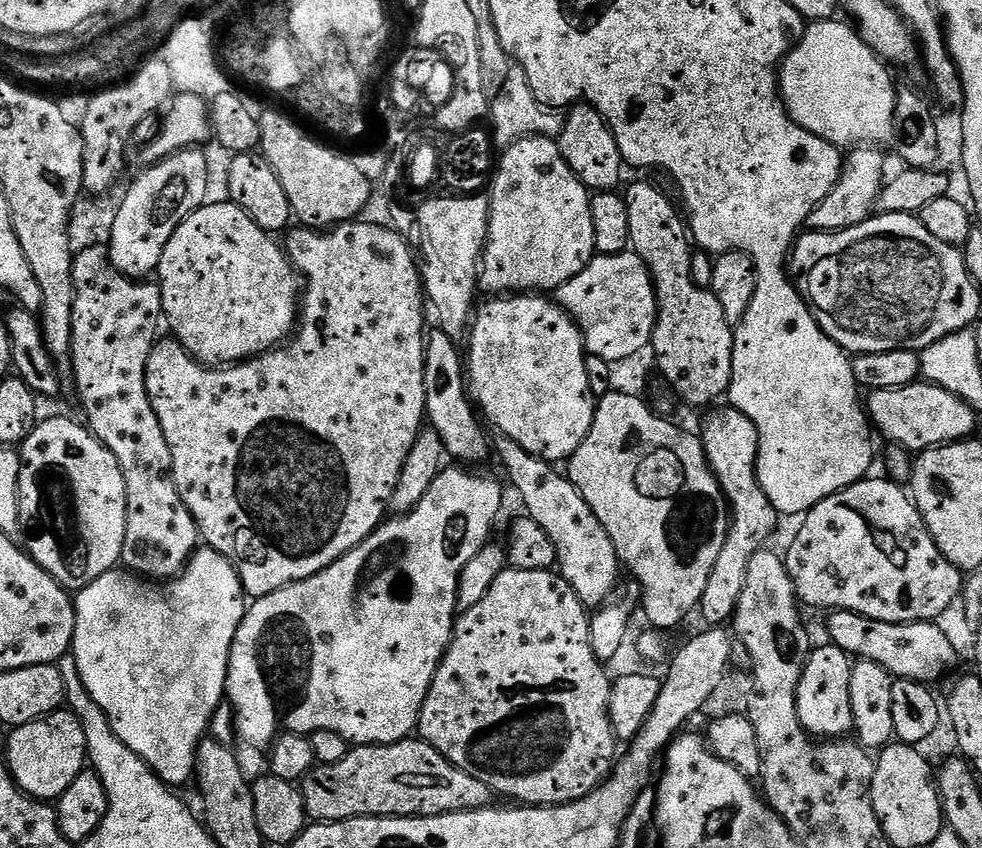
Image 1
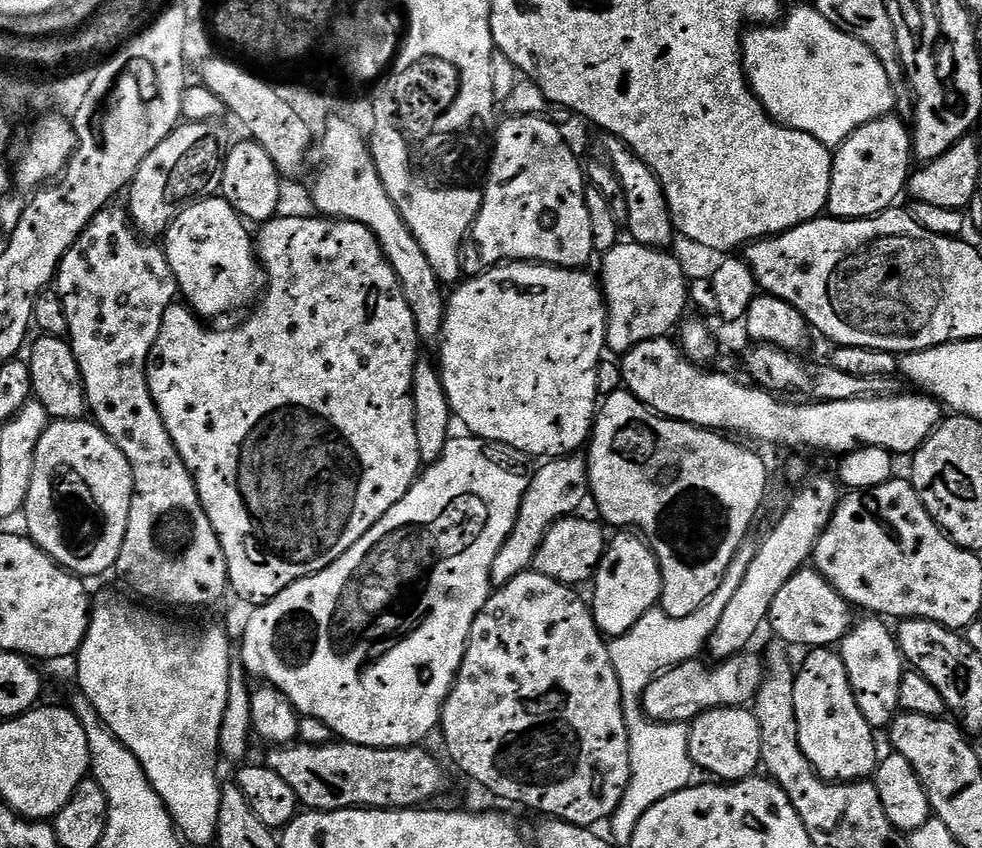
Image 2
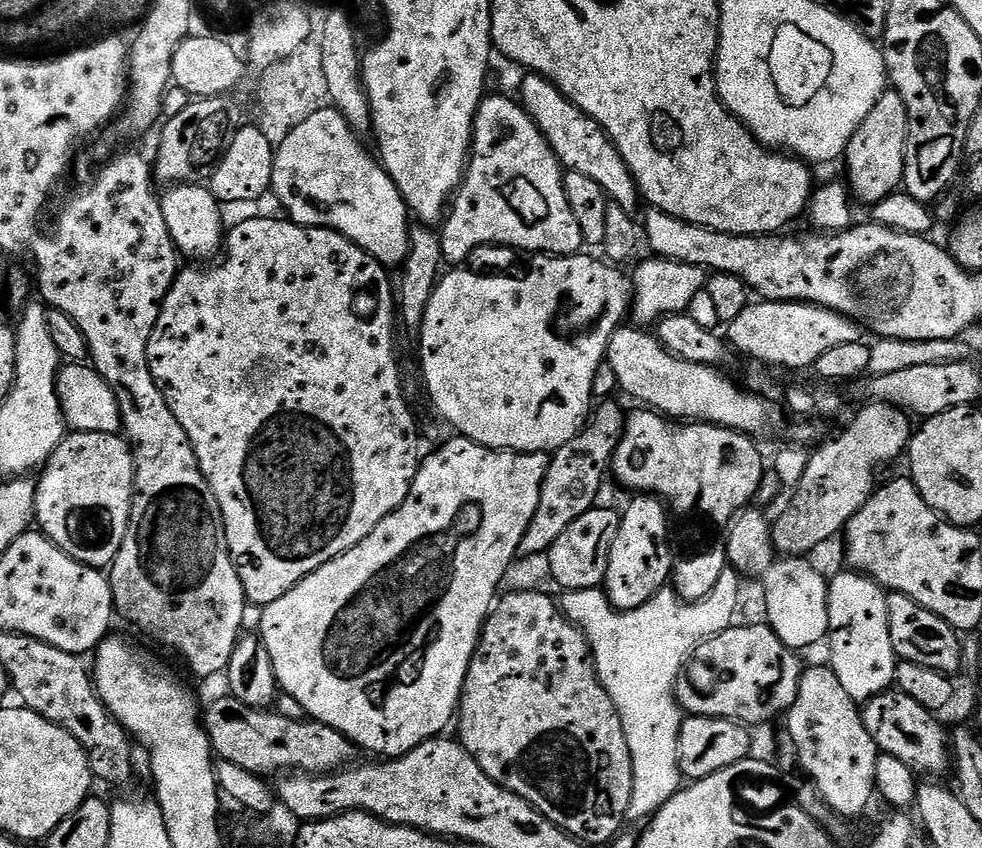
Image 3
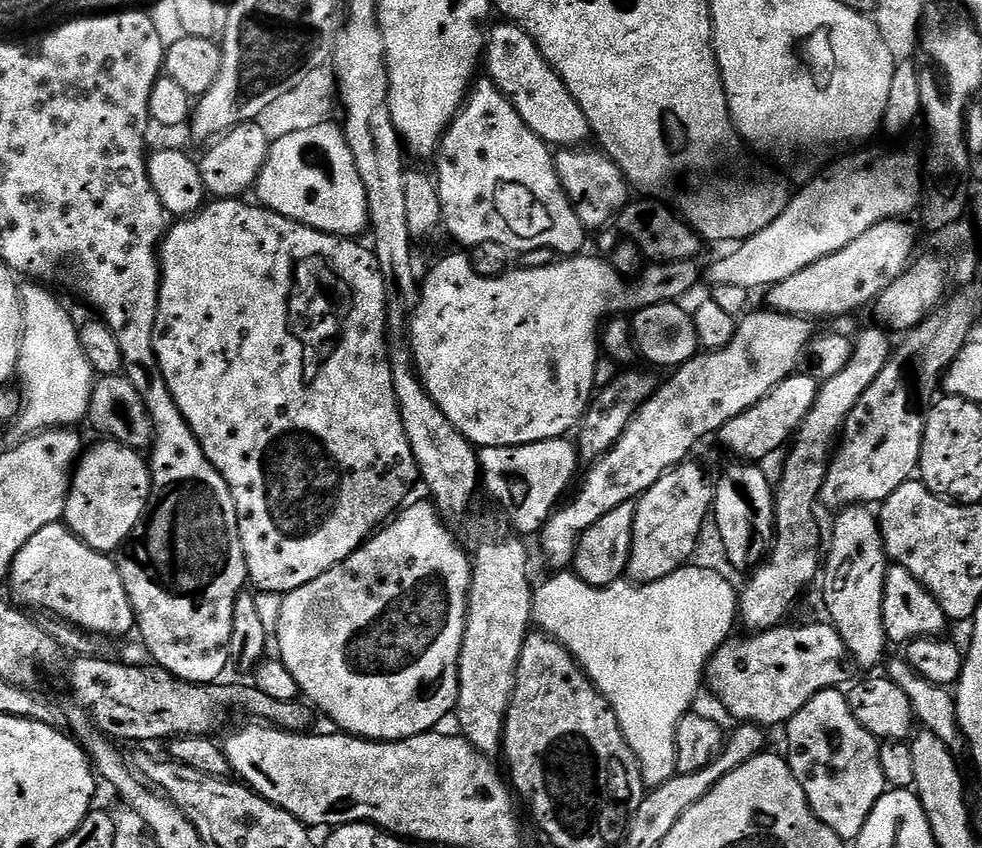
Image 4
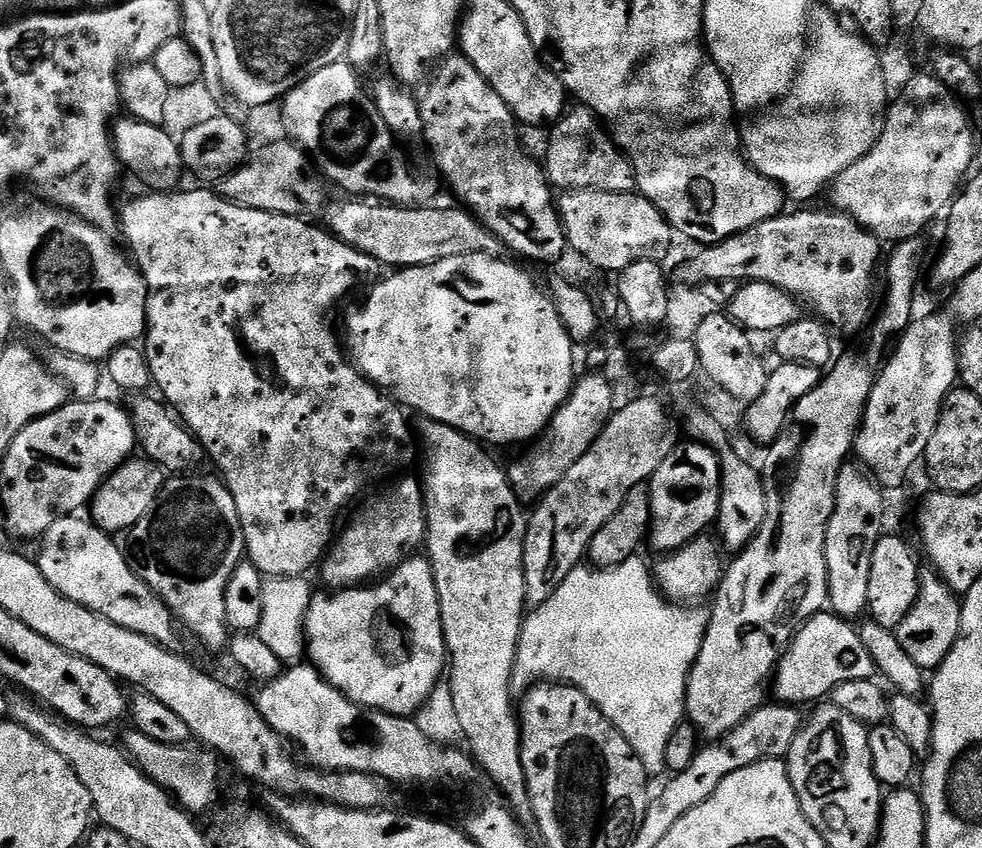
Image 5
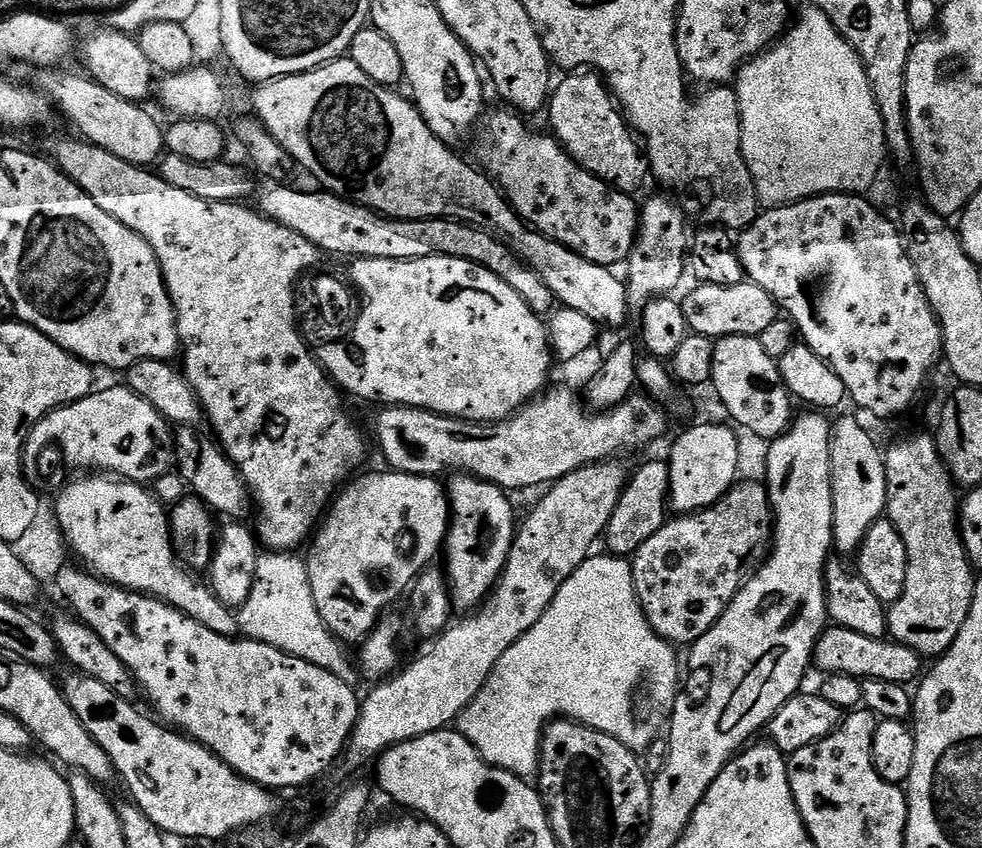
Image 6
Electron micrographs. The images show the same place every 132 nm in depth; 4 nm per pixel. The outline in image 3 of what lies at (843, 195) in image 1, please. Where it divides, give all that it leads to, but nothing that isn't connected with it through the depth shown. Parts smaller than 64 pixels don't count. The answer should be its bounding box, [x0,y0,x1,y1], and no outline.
[842,90,910,206]

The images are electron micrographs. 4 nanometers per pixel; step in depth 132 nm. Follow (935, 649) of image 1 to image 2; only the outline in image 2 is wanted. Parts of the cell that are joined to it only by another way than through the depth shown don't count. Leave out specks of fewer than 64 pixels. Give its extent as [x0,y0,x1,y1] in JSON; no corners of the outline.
[767,566,853,650]

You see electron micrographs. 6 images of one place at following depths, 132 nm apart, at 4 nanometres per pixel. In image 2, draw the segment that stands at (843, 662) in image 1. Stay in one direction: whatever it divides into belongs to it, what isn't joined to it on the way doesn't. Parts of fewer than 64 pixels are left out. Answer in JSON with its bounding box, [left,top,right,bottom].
[794,648,878,782]

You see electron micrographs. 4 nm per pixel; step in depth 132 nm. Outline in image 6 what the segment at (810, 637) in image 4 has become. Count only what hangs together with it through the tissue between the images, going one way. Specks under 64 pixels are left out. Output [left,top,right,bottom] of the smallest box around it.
[814,626,922,686]

